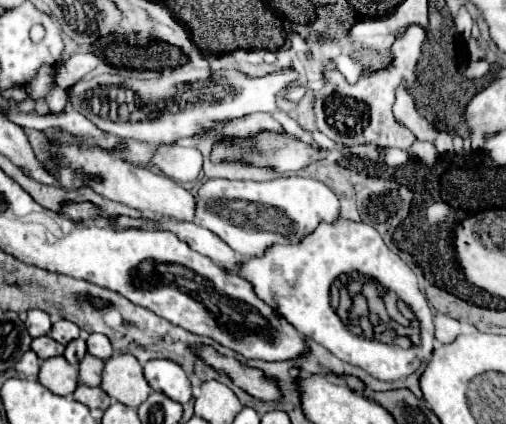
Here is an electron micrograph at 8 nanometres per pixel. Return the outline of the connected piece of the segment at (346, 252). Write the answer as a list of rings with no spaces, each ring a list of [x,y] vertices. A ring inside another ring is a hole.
[[[339,217],[339,221],[325,223],[321,221],[315,233],[303,237],[303,241],[295,245],[271,245],[263,257],[243,259],[243,265],[233,271],[237,277],[251,281],[255,295],[265,301],[265,289],[273,295],[275,309],[305,337],[327,347],[335,357],[357,365],[369,371],[373,377],[383,381],[395,381],[413,373],[421,361],[433,351],[433,313],[425,295],[419,291],[415,273],[407,267],[407,263],[393,253],[385,243],[379,231],[367,223],[349,221]],[[359,273],[374,278],[379,285],[386,287],[407,304],[420,324],[420,343],[409,348],[398,347],[393,343],[381,343],[356,335],[345,327],[341,318],[331,306],[331,297],[327,289],[340,275]]]

